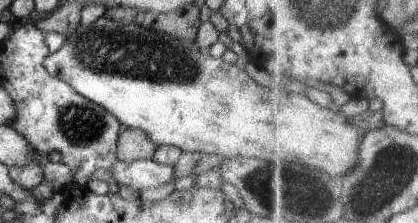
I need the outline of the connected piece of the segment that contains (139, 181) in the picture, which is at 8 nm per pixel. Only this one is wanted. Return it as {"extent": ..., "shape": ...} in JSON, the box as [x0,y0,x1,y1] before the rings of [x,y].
{"extent":[111,159,175,192],"shape":[[[139,159],[133,162],[118,161],[111,168],[111,178],[115,187],[127,184],[139,192],[144,189],[161,188],[175,181],[175,166],[163,165],[152,159]]]}

